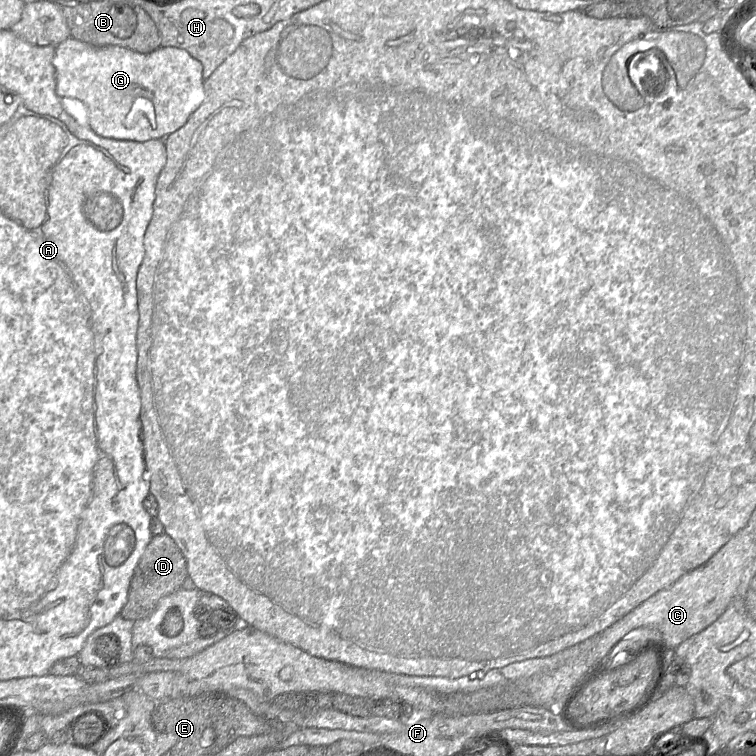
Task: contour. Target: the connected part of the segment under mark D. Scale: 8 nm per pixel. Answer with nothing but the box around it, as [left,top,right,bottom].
[120,533,187,621]

